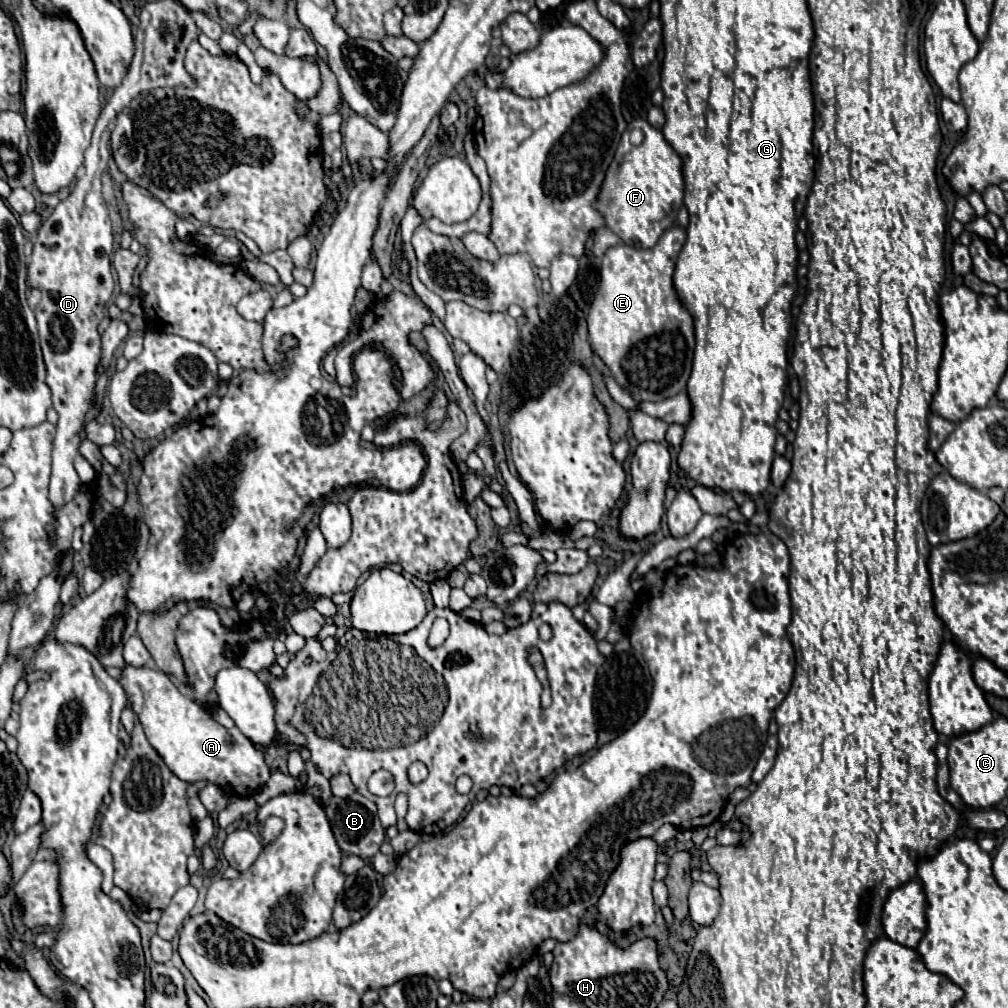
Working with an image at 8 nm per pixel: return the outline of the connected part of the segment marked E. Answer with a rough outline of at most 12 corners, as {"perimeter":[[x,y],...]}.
{"perimeter":[[685,239],[602,258],[589,341],[637,401],[687,387],[693,317]]}

